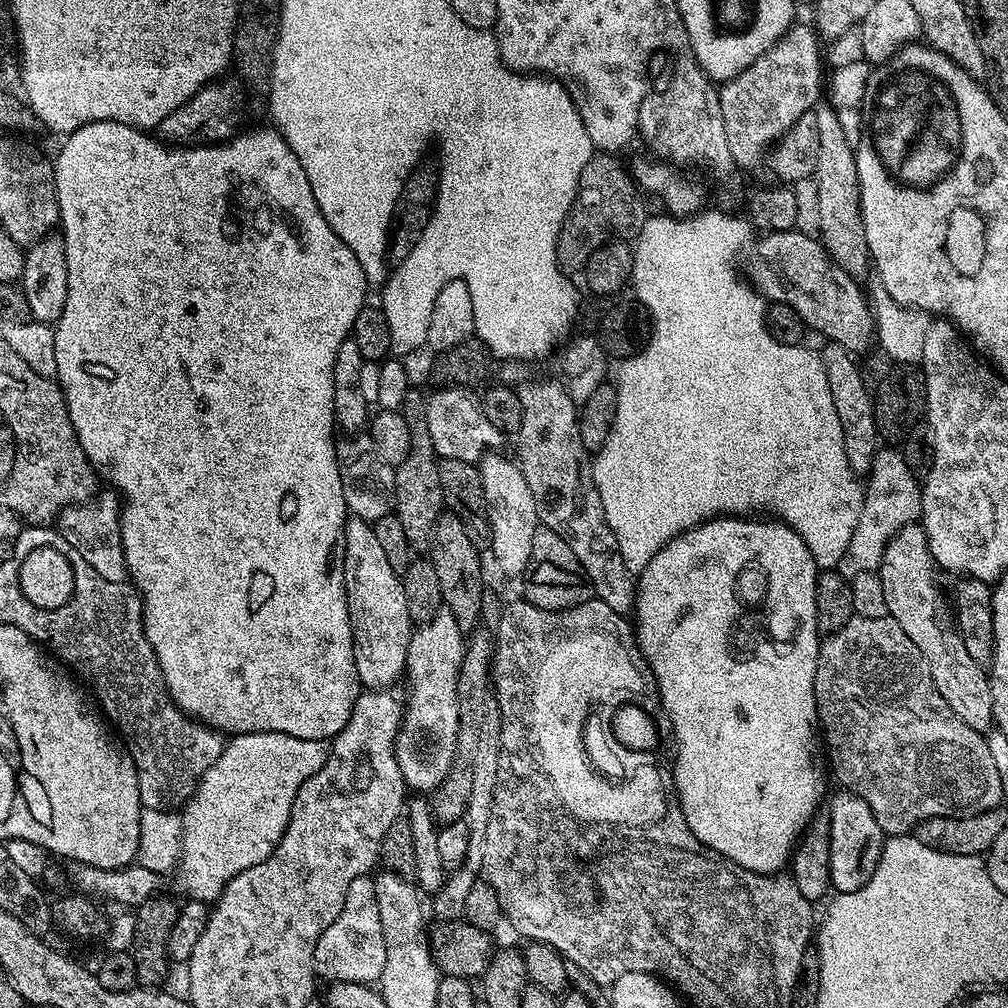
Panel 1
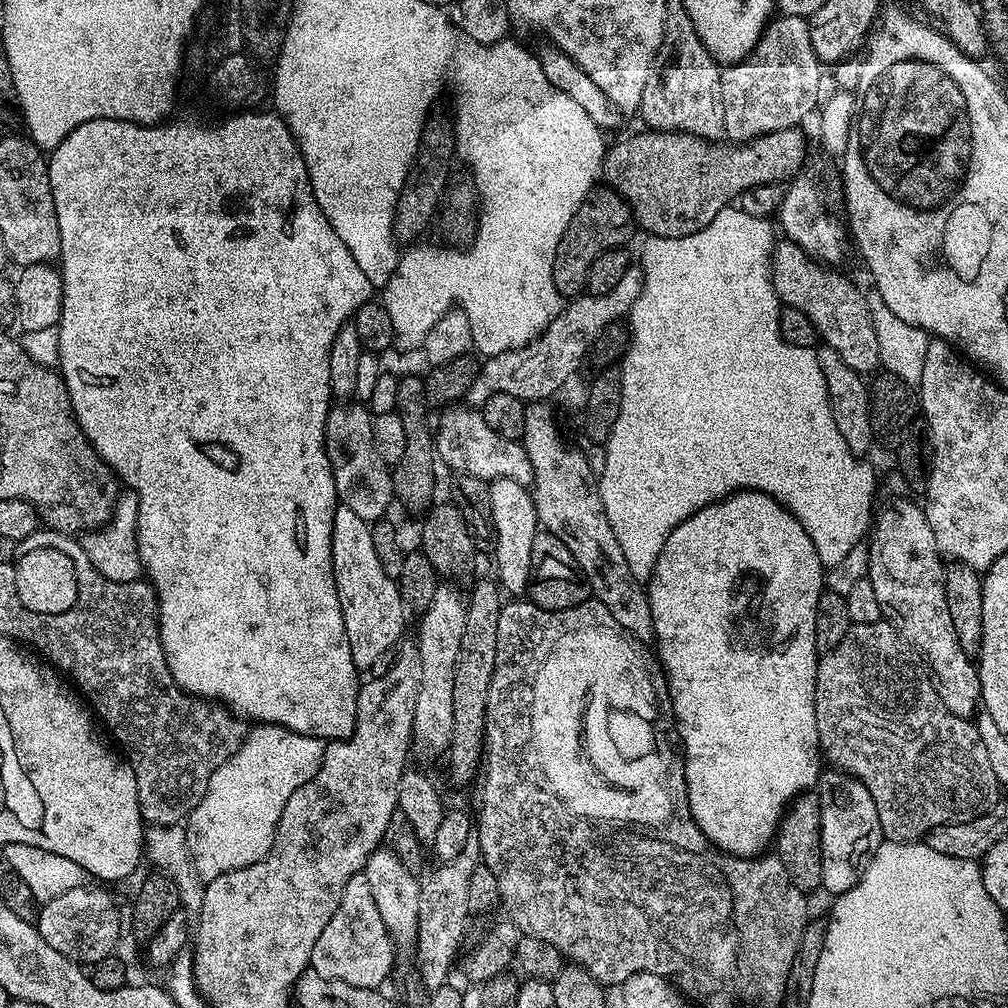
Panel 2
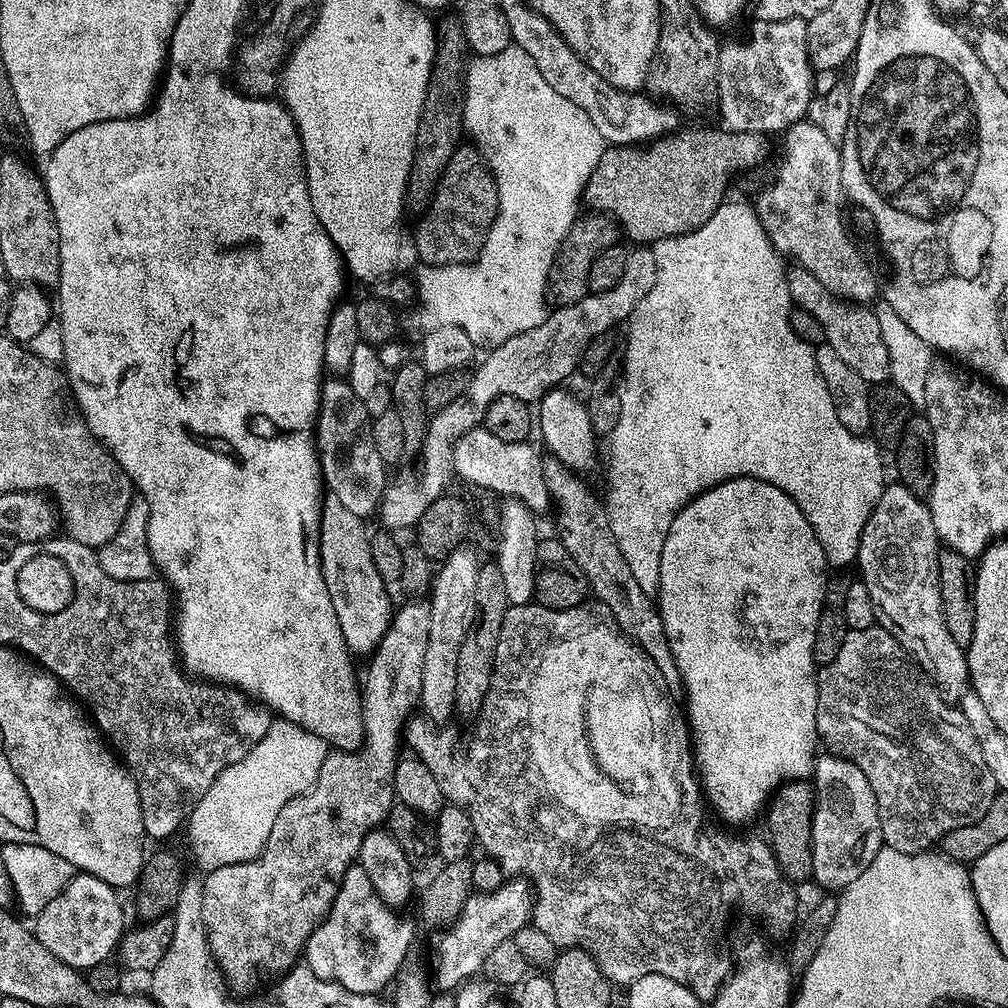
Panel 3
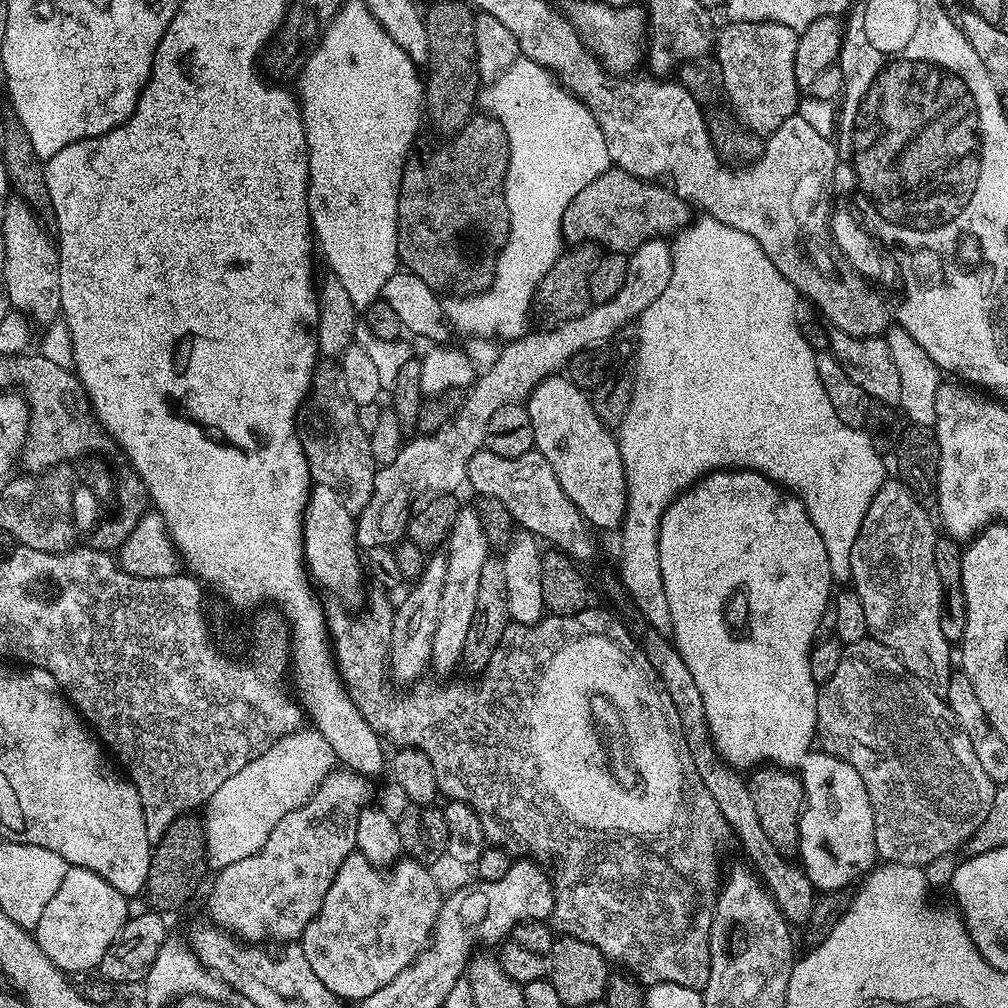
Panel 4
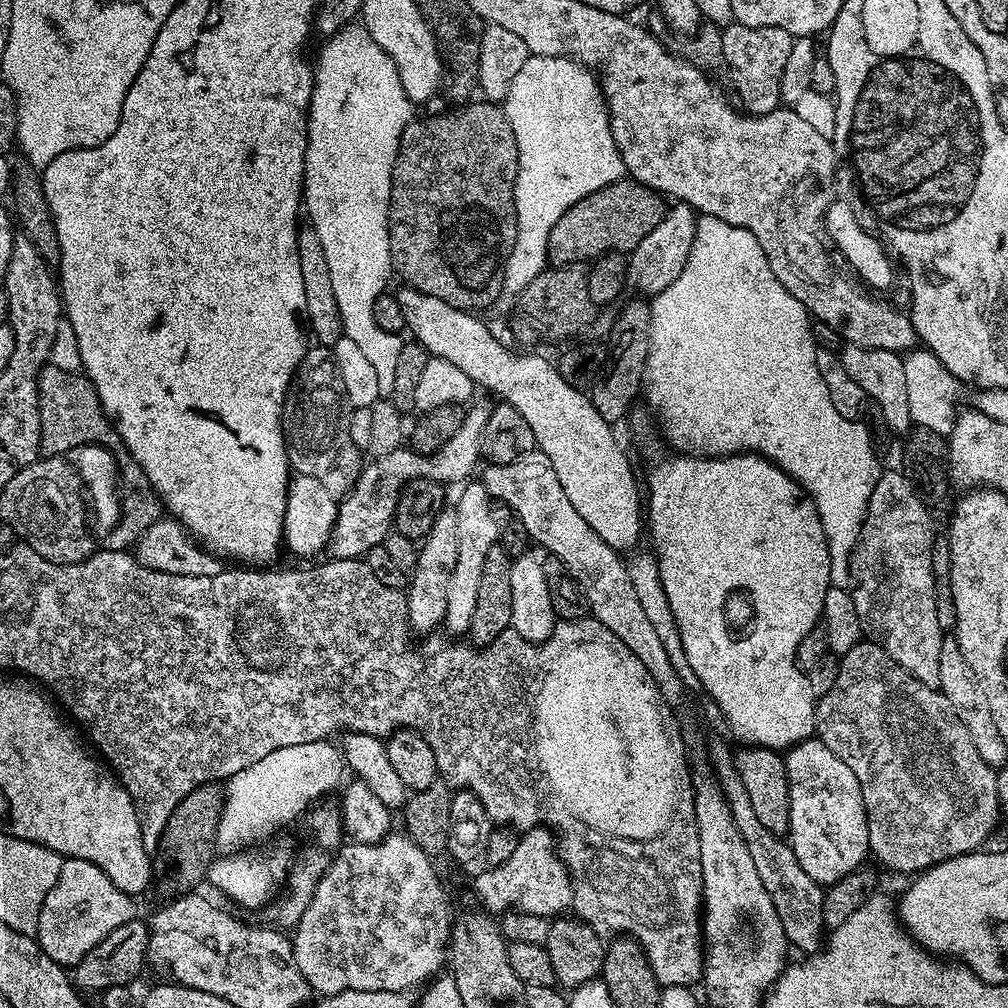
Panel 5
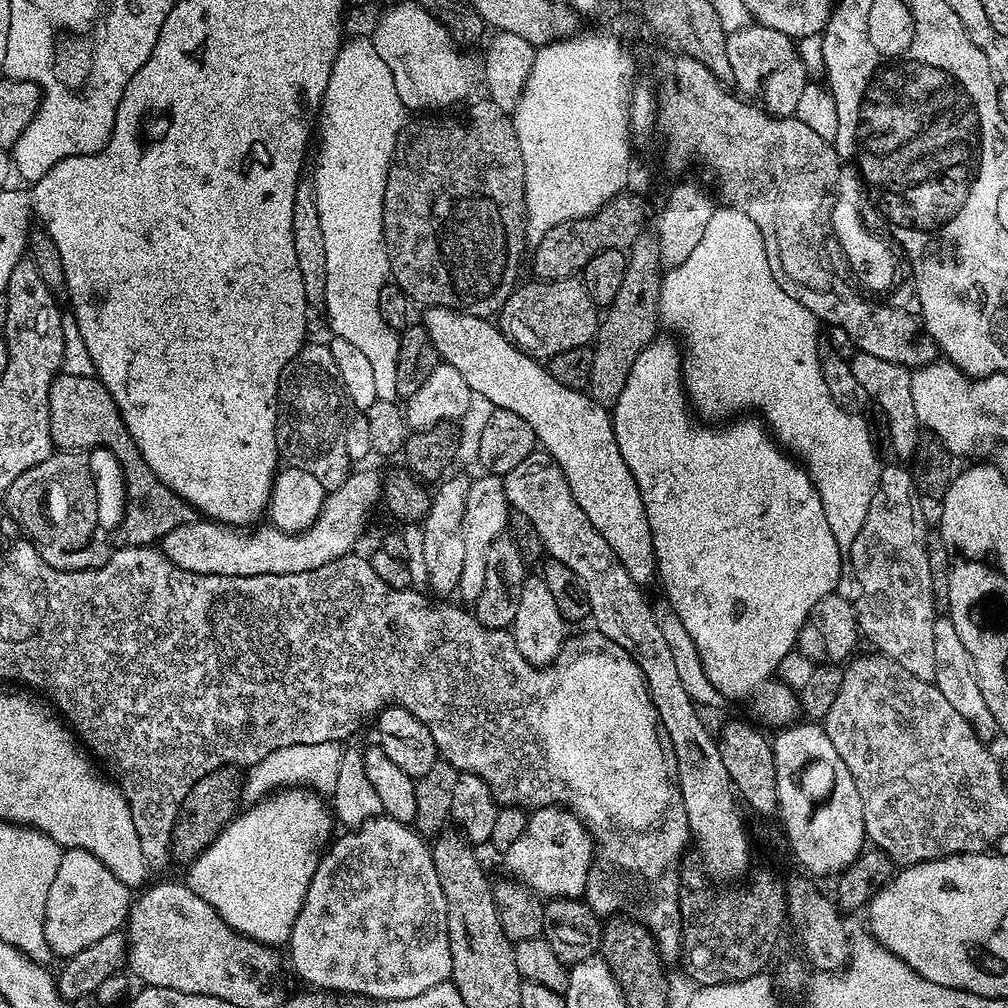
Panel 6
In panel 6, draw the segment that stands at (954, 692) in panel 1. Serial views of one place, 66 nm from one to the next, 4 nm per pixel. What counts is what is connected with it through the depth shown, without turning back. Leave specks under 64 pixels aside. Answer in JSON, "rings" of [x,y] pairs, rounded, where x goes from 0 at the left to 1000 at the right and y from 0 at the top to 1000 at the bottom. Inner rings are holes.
{"rings":[[[878,459],[873,466],[873,480],[863,498],[859,518],[851,526],[843,545],[845,563],[849,566],[849,575],[853,578],[853,592],[848,592],[849,615],[853,618],[856,634],[866,639],[870,648],[881,651],[895,665],[903,665],[912,675],[929,674],[927,661],[927,617],[931,613],[927,601],[927,585],[923,573],[923,554],[921,553],[921,529],[923,521],[917,517],[917,508],[913,505],[914,493],[905,476],[905,469],[896,459]]]}

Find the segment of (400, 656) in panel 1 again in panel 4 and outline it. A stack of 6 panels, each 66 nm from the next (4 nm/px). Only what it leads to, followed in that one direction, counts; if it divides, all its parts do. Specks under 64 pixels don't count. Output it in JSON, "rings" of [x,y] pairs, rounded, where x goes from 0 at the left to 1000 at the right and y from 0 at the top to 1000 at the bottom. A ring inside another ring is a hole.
{"rings":[[[311,479],[306,489],[306,500],[302,503],[302,558],[309,574],[314,580],[334,587],[341,595],[353,595],[357,591],[357,582],[363,576],[363,563],[359,559],[359,548],[353,539],[353,519],[351,509],[341,500],[334,488],[327,482]]]}

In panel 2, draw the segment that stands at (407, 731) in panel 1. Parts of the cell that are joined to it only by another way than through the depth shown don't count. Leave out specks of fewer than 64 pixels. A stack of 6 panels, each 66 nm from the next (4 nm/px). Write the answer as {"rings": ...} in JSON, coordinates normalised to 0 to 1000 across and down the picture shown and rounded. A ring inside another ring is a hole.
{"rings":[[[438,577],[431,585],[431,597],[420,604],[417,629],[411,633],[413,647],[419,653],[419,685],[411,700],[410,735],[425,746],[439,747],[448,737],[450,724],[450,657],[454,657],[454,640],[458,638],[458,625],[462,625],[461,588],[450,580]]]}

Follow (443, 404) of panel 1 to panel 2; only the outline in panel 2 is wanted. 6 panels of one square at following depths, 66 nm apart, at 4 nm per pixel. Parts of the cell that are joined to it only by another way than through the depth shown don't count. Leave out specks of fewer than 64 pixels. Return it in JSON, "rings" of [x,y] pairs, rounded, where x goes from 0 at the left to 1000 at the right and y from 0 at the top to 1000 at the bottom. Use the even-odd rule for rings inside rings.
{"rings":[[[448,403],[431,425],[431,443],[438,461],[445,460],[449,469],[473,472],[485,478],[506,474],[521,482],[527,481],[528,462],[516,437],[498,435],[482,423],[479,412],[467,404]]]}

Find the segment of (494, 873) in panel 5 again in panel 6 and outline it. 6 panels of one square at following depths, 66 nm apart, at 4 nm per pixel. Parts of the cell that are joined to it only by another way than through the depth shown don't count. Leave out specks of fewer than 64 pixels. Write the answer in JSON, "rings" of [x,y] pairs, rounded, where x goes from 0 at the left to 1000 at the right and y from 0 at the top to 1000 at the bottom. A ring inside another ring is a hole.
{"rings":[[[559,800],[531,803],[524,811],[522,823],[518,823],[518,831],[514,831],[514,835],[510,835],[510,839],[506,839],[506,843],[498,849],[501,859],[504,860],[503,868],[507,872],[515,873],[537,891],[562,893],[574,893],[578,890],[588,852],[589,834],[586,825],[580,821],[574,812]]]}

